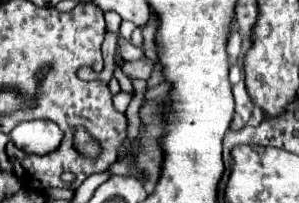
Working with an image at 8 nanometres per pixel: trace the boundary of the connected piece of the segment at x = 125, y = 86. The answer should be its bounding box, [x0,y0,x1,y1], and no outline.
[114,52,134,96]

